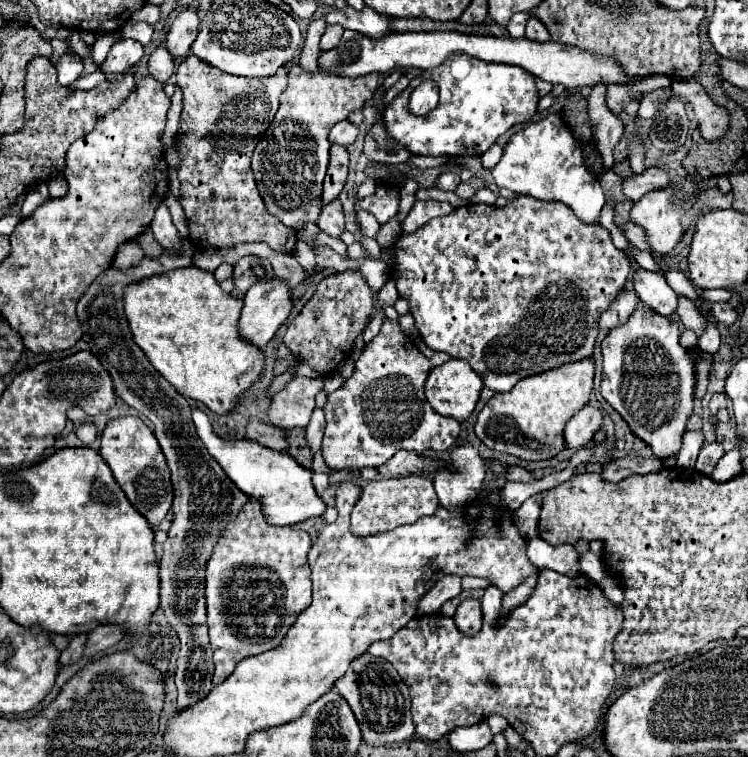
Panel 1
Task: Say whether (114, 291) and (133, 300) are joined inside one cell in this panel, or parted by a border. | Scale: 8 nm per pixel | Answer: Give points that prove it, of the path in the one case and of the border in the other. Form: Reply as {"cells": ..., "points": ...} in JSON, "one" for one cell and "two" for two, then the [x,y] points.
{"cells":"two","points":[[134,340],[124,311],[125,290],[130,285],[133,285],[134,283],[141,283],[143,280],[148,279],[148,277],[163,274]]}

